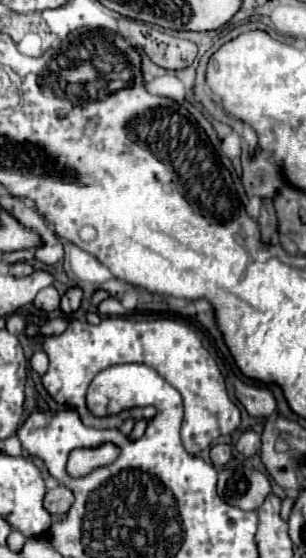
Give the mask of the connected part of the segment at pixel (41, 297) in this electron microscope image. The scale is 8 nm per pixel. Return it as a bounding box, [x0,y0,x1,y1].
[34,285,60,313]

